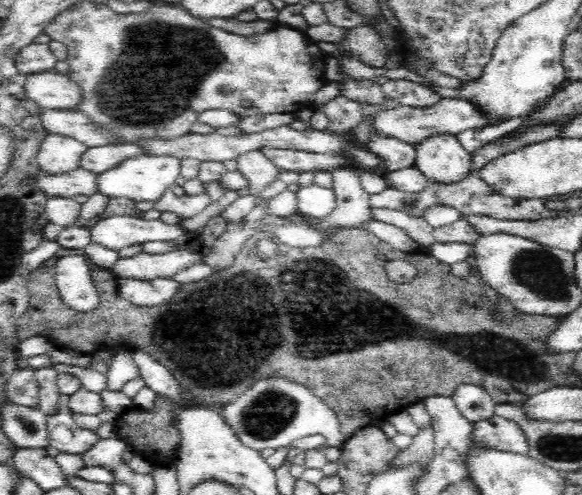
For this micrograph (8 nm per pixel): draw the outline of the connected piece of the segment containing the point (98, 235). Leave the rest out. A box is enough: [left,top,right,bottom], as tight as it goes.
[90,216,185,251]

